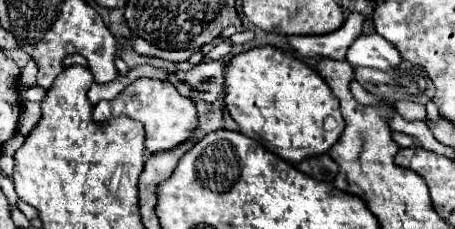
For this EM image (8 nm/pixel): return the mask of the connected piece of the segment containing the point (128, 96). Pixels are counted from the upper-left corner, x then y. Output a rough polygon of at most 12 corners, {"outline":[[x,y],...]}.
{"outline":[[137,79],[99,101],[95,121],[145,125],[149,153],[187,141],[197,109],[169,81]]}

